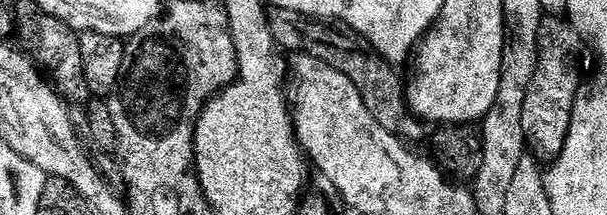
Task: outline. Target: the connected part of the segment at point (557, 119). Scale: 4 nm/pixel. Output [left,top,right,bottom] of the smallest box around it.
[522,16,584,163]

